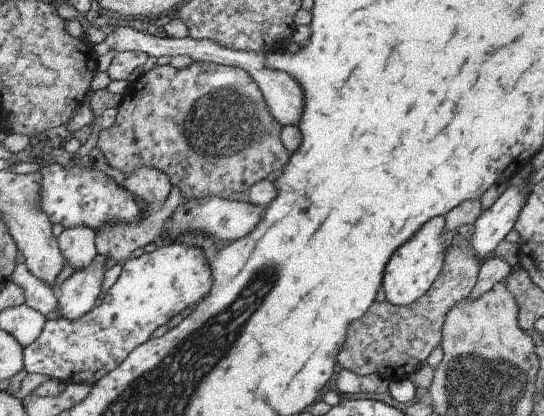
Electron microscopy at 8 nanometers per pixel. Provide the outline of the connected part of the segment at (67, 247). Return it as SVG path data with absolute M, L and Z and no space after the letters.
M85 225L64 228L58 237L58 245L63 253L66 265L80 271L90 265L98 254L96 249L96 232Z

